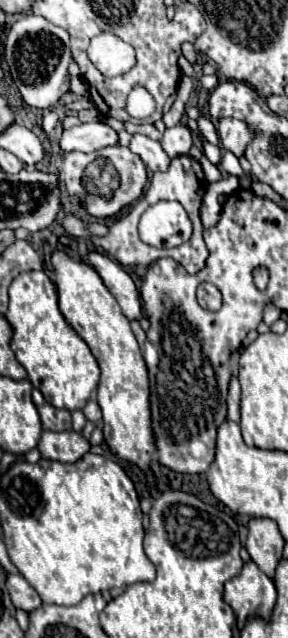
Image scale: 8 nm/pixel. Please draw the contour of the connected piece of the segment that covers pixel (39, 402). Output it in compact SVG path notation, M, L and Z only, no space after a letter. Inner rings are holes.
M33 389L33 403L35 403L37 411L39 411L43 429L47 429L47 431L71 431L71 411L51 407L43 399L39 389Z

